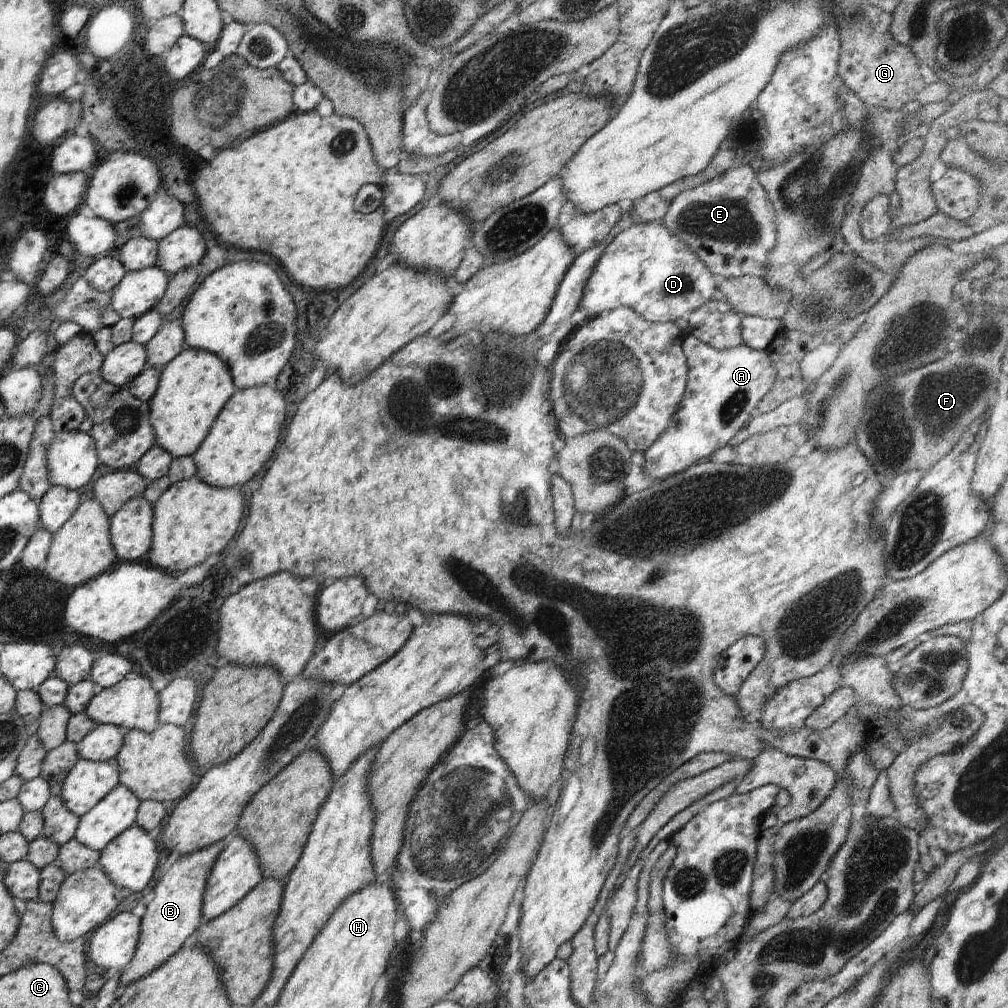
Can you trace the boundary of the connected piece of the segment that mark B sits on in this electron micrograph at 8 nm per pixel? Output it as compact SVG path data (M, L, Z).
M229 839L221 840L194 851L189 856L178 858L172 868L162 876L146 901L146 912L141 918L140 936L134 956L119 976L121 989L156 970L195 936L197 928L202 924L202 901L210 867L228 841Z

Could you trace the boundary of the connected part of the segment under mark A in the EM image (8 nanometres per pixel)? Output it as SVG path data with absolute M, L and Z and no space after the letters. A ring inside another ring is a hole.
M686 333L682 350L689 368L686 392L675 413L670 417L666 430L643 452L644 460L641 468L650 484L680 474L696 463L708 461L716 450L732 443L735 434L752 419L752 410L770 392L776 382L777 372L769 354L766 351L751 349L746 344L727 351L717 351L699 338Z

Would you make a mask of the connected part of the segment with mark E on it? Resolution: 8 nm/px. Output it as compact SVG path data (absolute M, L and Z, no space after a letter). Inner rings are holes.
M737 165L730 167L726 172L719 174L712 180L701 184L700 186L691 188L690 190L682 191L677 194L673 201L669 204L667 213L663 216L663 225L671 232L672 235L679 238L688 248L702 261L708 270L719 278L740 277L742 275L750 275L751 277L763 278L765 268L767 267L767 254L772 250L776 242L776 223L775 223L775 210L772 203L768 200L767 192L760 186L757 179L757 173L754 172L751 165Z

